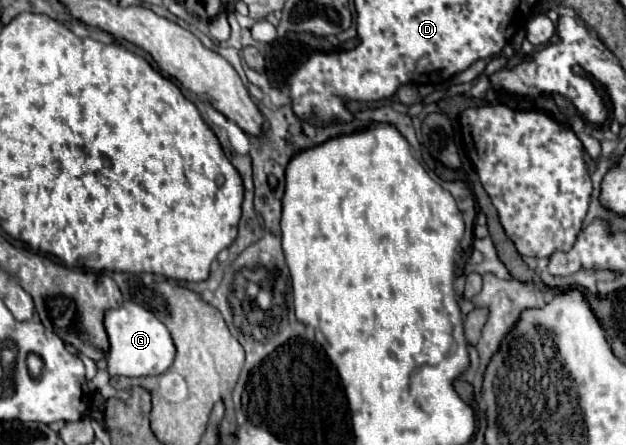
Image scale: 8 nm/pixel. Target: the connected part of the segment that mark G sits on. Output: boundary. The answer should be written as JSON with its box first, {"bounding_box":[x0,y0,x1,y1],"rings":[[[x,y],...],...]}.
{"bounding_box":[105,303,175,377],"rings":[[[127,303],[105,313],[105,331],[109,337],[107,371],[111,377],[147,377],[165,373],[175,359],[175,345],[167,327],[137,303]]]}

